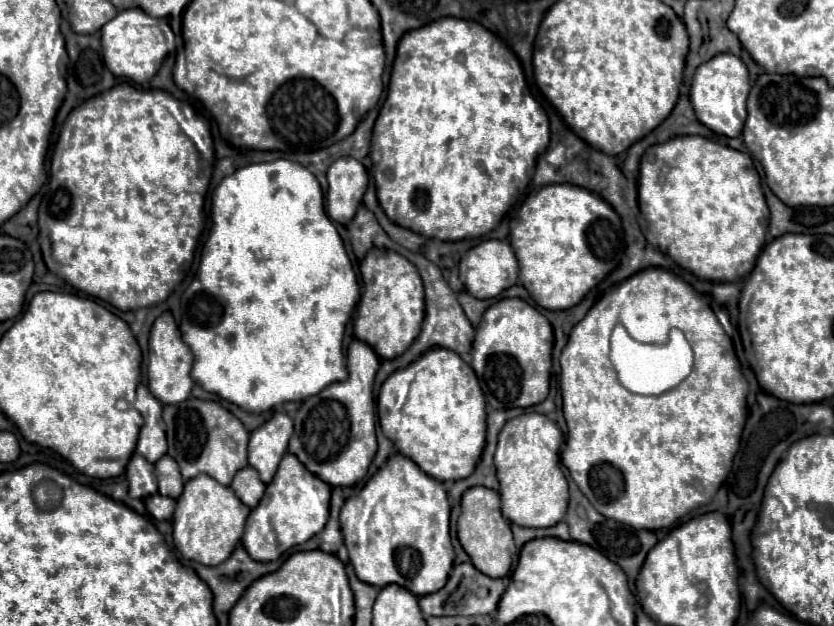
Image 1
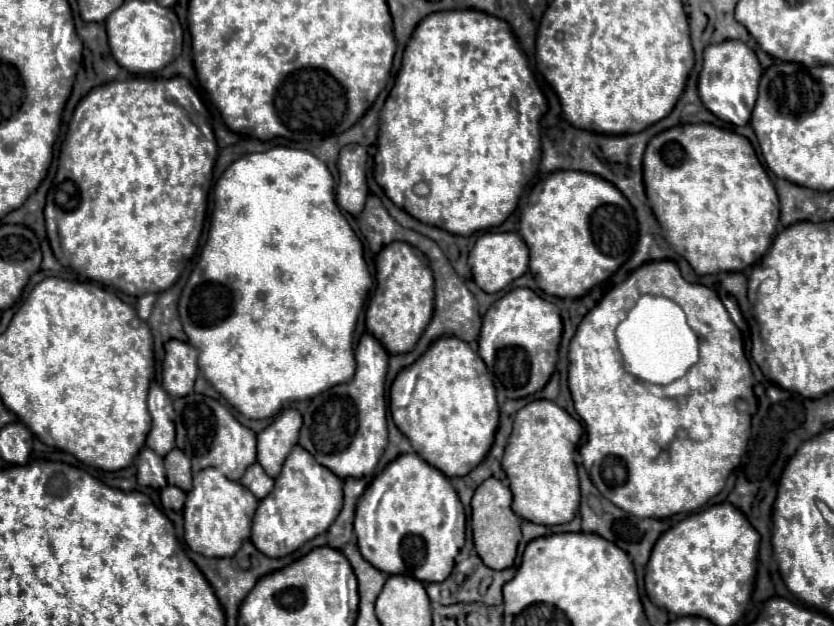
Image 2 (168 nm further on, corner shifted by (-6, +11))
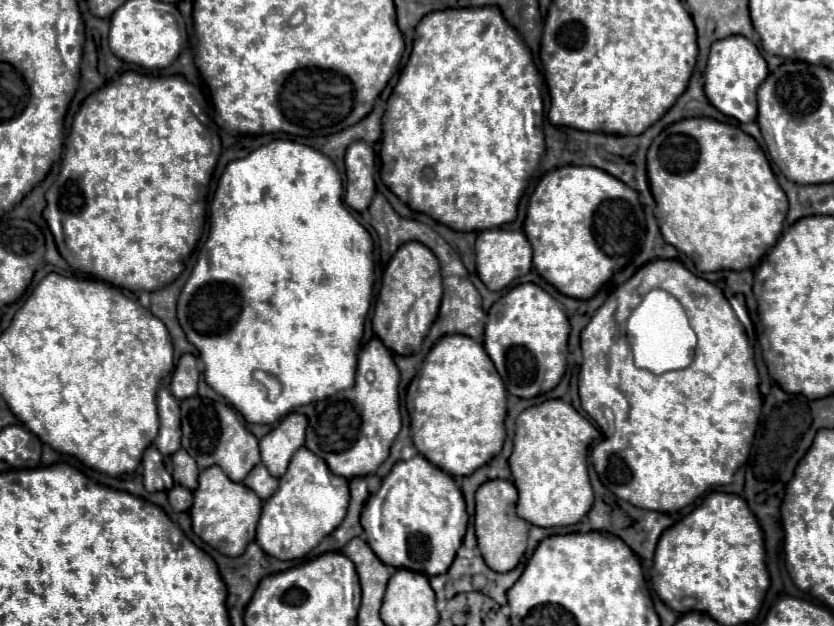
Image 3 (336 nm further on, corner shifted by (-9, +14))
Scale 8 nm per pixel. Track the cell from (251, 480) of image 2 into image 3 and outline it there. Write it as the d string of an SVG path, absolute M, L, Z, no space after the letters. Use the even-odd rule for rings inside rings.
M259 463L259 465L255 465L253 469L251 469L251 473L245 477L245 481L243 481L249 489L253 489L263 501L267 499L267 497L271 497L273 495L273 491L277 489L277 479L265 469L265 465L263 463Z

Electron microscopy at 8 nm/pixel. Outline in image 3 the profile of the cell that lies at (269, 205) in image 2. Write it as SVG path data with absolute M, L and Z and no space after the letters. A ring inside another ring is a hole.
M275 139L245 159L231 161L225 173L219 179L217 191L211 201L211 229L205 245L199 251L197 265L181 289L177 301L177 317L187 335L187 339L199 349L199 355L205 363L205 381L213 391L217 391L229 405L233 405L247 423L275 423L281 421L299 405L321 401L331 397L341 389L355 385L355 367L359 341L363 337L365 315L369 311L373 297L373 241L369 231L355 221L355 217L343 205L343 181L333 165L333 161L311 149L310 146Z

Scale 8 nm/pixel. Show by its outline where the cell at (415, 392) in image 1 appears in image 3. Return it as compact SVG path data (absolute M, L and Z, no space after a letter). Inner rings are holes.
M445 335L433 345L407 389L407 411L411 415L411 433L417 451L453 477L471 475L503 449L507 413L505 385L483 345L467 335Z

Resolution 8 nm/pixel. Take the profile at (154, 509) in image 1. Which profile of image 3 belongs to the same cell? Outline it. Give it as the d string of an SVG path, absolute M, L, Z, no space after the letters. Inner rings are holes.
M175 485L173 489L169 489L167 497L169 497L173 511L189 511L189 507L193 503L193 493L181 485Z

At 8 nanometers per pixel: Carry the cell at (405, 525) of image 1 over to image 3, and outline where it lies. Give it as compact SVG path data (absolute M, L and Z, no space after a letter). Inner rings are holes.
M419 453L407 461L397 461L389 475L383 479L377 493L369 497L361 511L361 527L367 535L367 543L377 553L377 557L391 567L397 569L409 569L417 573L425 573L427 577L443 575L449 571L457 549L463 543L465 529L467 529L467 511L465 511L465 499L455 485L453 477L441 469L437 469L431 461L425 461Z

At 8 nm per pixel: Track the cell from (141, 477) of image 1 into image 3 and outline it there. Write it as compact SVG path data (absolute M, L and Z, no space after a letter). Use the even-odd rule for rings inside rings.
M150 446L145 450L140 467L147 491L169 491L174 486L173 478L166 469L164 457L156 447Z

